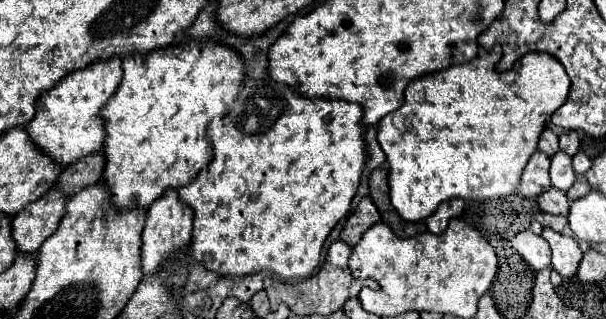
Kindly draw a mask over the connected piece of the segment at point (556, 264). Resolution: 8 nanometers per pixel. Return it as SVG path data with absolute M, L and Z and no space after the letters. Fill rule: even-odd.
M544 228L542 238L552 246L552 268L564 278L574 276L582 260L582 250L578 240L574 240L572 236L558 234L552 228Z

